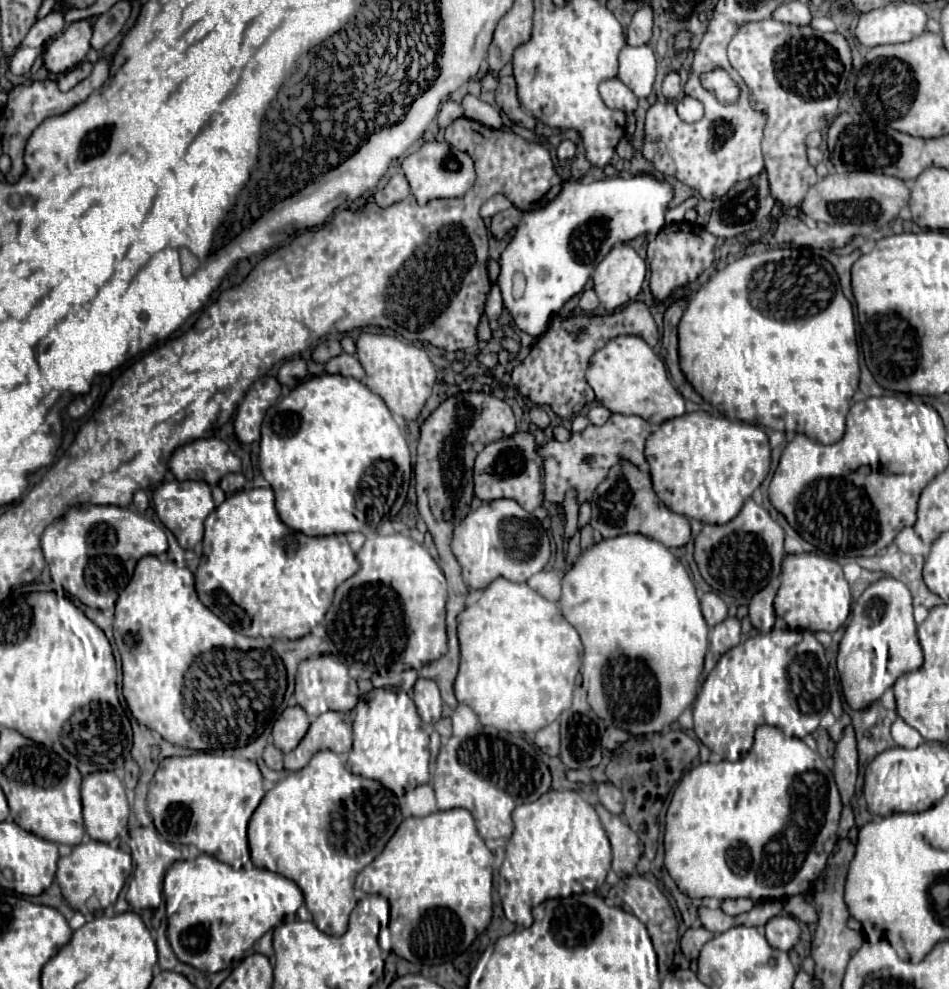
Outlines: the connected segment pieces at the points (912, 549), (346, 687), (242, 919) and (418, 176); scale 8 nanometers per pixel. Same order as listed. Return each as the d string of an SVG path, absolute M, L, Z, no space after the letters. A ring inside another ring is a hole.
M903 529L897 537L895 537L895 545L903 551L903 553L923 553L927 555L927 547L923 545L923 541L919 539L919 535L913 529Z
M321 655L317 659L305 659L299 663L295 679L295 699L309 717L317 717L325 711L351 711L357 705L359 689L357 681L349 677L347 667L343 663L335 661L331 655Z
M247 840L247 857L243 861L243 867L237 871L235 867L223 865L221 861L199 855L195 861L177 861L173 867L169 867L163 880L163 898L167 901L166 915L169 921L167 937L169 943L177 955L187 965L193 965L207 973L217 973L221 969L233 969L238 966L245 957L245 951L253 947L257 939L263 937L265 931L277 927L285 921L287 915L295 915L297 909L303 905L303 893L291 879L271 873L267 869L260 869L253 865Z
M439 141L425 143L419 151L411 153L401 163L401 167L411 185L411 193L415 195L417 203L421 203L421 205L433 201L433 199L461 197L473 187L473 181L475 181L475 169L473 169L471 157L467 153L451 147L449 143L439 143Z

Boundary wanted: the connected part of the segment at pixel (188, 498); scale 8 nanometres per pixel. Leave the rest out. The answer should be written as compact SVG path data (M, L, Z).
M171 481L163 483L153 493L153 503L161 523L177 537L183 549L195 547L203 539L203 521L215 509L211 489L205 481Z

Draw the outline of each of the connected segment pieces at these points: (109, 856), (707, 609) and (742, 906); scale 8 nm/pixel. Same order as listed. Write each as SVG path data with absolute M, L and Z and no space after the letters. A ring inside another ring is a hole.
M87 841L87 843L79 843L73 847L71 855L61 857L57 863L57 883L61 887L63 897L67 899L67 903L75 909L85 913L85 901L89 897L97 897L101 907L109 907L117 901L119 891L125 885L125 879L131 873L131 855L125 853L123 849L115 849L109 843L101 843L101 841Z
M705 593L701 597L701 609L709 627L715 627L727 617L727 605L715 593Z
M725 899L721 903L721 909L727 913L727 915L739 915L739 913L745 913L753 907L753 901L751 899Z

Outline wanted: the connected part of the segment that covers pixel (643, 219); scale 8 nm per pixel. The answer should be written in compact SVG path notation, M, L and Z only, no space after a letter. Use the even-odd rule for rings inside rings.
M639 173L627 179L611 177L593 183L565 181L553 203L539 211L523 213L515 237L501 255L501 275L497 279L503 303L511 311L517 327L533 337L545 333L551 317L557 315L573 295L583 291L593 269L615 243L661 231L671 201L673 185L667 179ZM515 271L521 271L527 281L521 299L513 299L511 295Z

